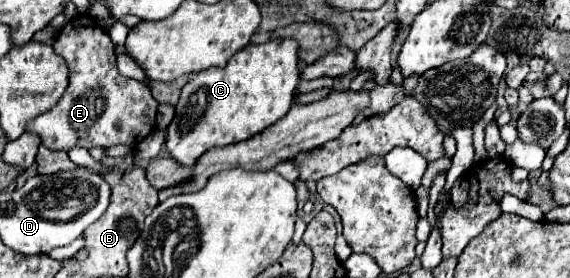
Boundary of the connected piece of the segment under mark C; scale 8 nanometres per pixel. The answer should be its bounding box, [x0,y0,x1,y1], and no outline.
[167,39,299,167]

